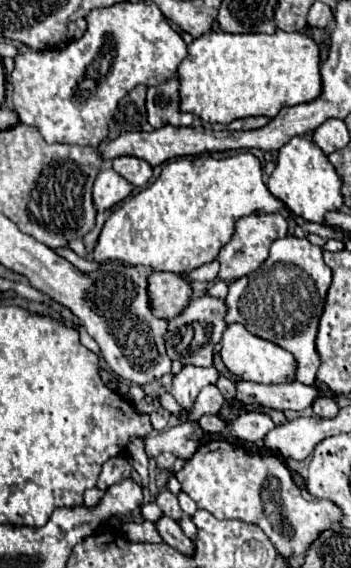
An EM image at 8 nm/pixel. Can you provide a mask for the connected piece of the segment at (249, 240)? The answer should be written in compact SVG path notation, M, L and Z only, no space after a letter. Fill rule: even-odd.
M262 213L262 215L248 215L248 217L238 219L232 239L218 253L218 261L220 261L220 273L218 275L220 275L220 279L224 279L224 281L240 279L252 271L256 271L268 259L270 245L276 239L286 237L286 231L288 231L288 223L280 213Z

